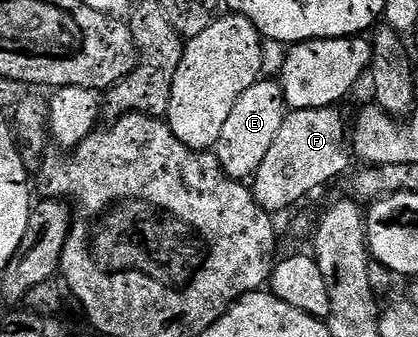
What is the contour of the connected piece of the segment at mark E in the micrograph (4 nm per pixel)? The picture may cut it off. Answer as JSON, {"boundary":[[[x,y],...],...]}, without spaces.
{"boundary":[[[271,79],[255,82],[238,98],[214,147],[215,156],[228,177],[236,181],[251,179],[261,166],[263,157],[270,152],[287,111],[283,90],[277,81]]]}

